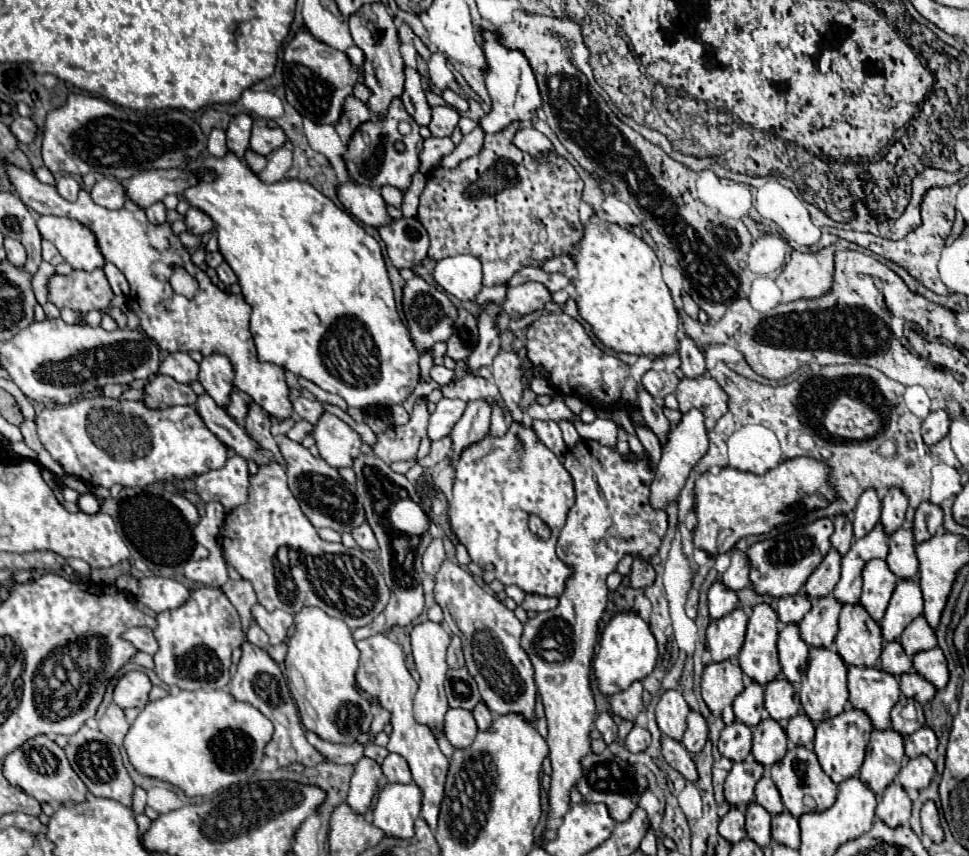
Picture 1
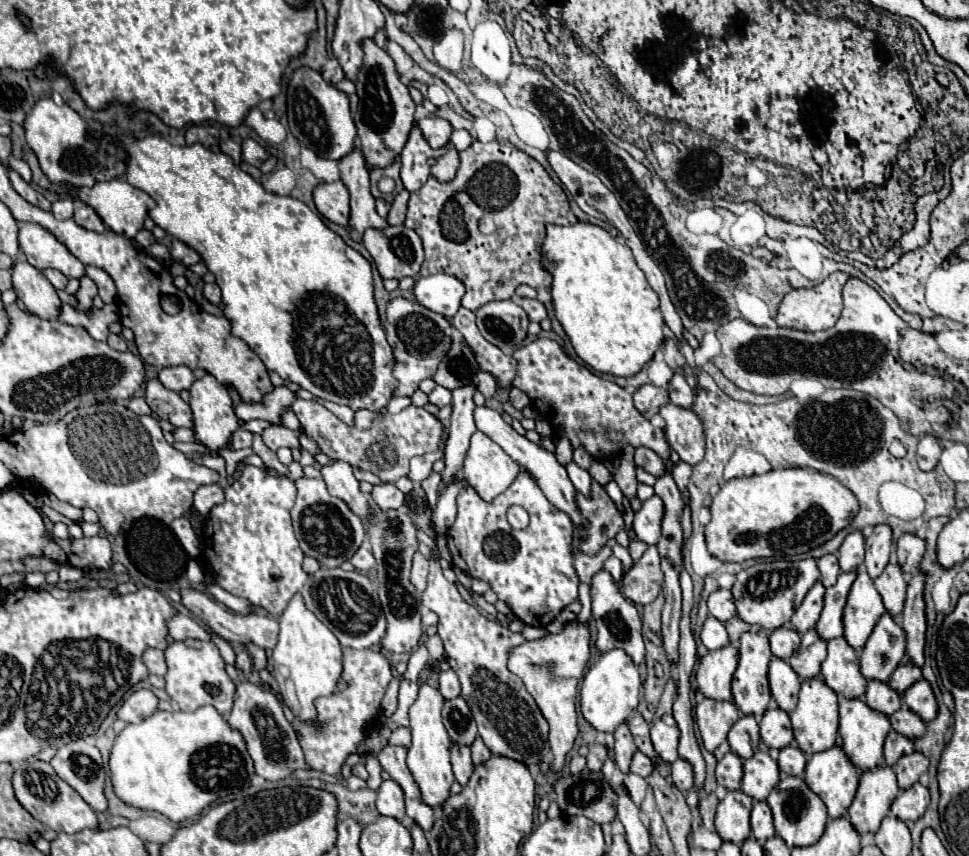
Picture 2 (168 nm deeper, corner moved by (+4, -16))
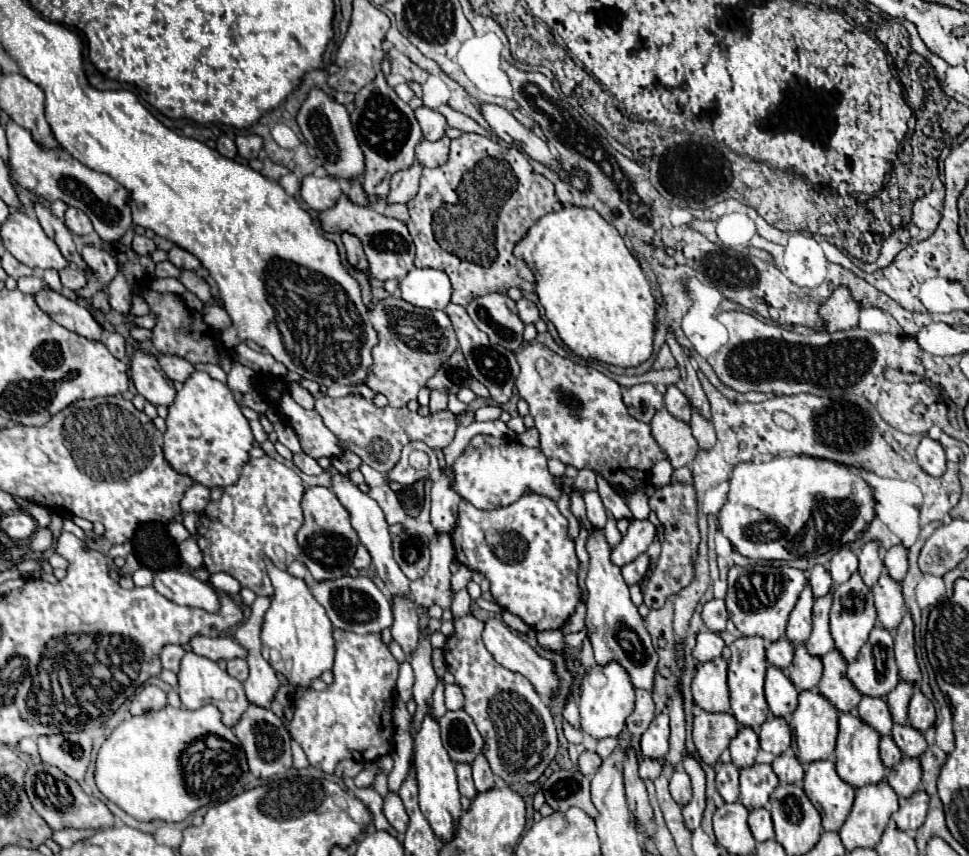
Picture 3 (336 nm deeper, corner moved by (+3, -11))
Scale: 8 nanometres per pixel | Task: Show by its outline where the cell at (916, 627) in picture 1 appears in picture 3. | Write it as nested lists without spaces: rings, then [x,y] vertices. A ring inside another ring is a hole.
[[[900,681],[896,685],[896,689],[886,695],[886,703],[890,707],[894,723],[900,723],[900,725],[908,723],[908,701],[910,701],[912,693],[914,693],[914,687],[910,683]]]

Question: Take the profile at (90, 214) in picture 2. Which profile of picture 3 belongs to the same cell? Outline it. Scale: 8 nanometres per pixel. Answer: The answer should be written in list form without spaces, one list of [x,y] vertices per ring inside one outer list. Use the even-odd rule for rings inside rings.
[[[68,207],[68,209],[66,209],[64,223],[66,223],[66,227],[68,227],[74,235],[90,235],[90,233],[94,233],[90,219],[84,215],[84,211],[80,211],[80,209],[76,209],[76,207]]]

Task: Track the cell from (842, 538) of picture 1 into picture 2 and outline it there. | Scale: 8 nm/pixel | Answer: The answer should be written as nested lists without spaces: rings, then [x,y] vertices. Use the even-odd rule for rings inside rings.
[[[827,554],[823,558],[819,558],[819,570],[821,570],[821,582],[825,586],[833,586],[841,568],[839,568],[839,560],[835,554]]]

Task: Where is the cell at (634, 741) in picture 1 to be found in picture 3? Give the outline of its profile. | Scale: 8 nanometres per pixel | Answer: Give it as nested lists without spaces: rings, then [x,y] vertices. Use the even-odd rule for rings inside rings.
[[[644,759],[640,763],[640,777],[642,779],[656,779],[662,773],[662,763],[656,759]]]

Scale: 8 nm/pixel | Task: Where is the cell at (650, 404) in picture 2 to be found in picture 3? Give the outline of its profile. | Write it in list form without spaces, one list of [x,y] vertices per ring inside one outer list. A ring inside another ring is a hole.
[[[644,383],[644,385],[634,385],[622,393],[622,401],[628,407],[628,413],[642,421],[650,423],[652,417],[664,407],[662,395],[656,391],[654,385]]]

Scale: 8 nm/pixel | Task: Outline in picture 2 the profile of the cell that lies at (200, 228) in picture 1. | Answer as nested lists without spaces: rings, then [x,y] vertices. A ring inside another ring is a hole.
[[[173,240],[173,246],[171,246],[171,256],[175,262],[181,262],[183,266],[191,266],[191,264],[197,264],[201,260],[199,252],[195,252],[193,248],[189,248],[185,242],[181,240]]]

